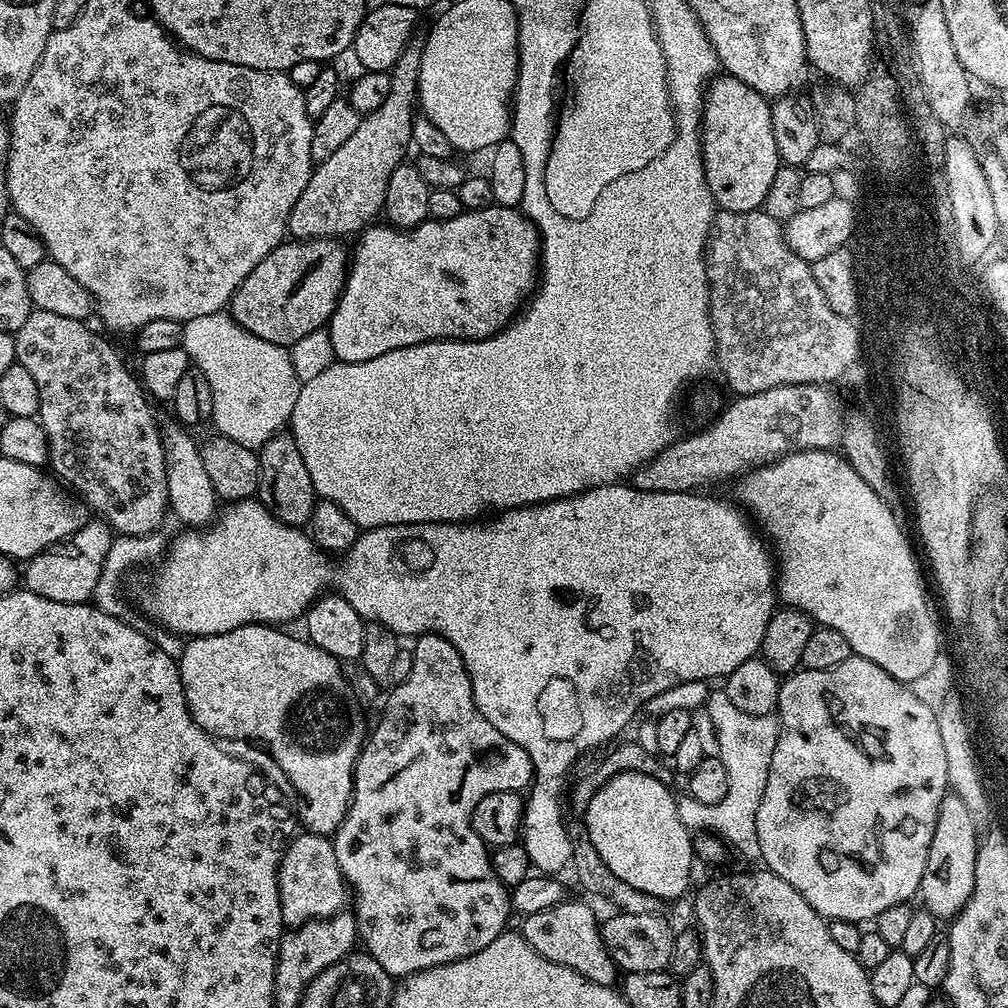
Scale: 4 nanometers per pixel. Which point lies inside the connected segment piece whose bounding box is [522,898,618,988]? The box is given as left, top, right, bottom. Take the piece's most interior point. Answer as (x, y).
(569, 934)

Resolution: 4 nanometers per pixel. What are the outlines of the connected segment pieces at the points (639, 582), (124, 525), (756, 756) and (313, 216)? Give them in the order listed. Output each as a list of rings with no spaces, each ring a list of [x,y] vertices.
[[[617,482],[591,488],[577,496],[548,500],[545,504],[511,508],[508,512],[501,512],[479,522],[387,524],[381,528],[370,528],[361,531],[339,559],[330,558],[329,553],[322,551],[307,531],[276,519],[259,499],[234,500],[225,507],[228,508],[225,512],[223,509],[203,530],[184,530],[169,546],[168,557],[156,572],[152,593],[148,596],[148,608],[152,611],[153,618],[161,624],[161,629],[181,638],[191,638],[226,634],[247,624],[284,626],[287,625],[284,624],[287,620],[299,621],[321,594],[334,590],[335,595],[346,598],[346,602],[350,602],[350,606],[354,606],[354,610],[358,610],[358,614],[366,622],[386,626],[397,637],[415,638],[435,634],[446,638],[454,646],[454,650],[462,654],[462,662],[472,683],[474,702],[482,718],[486,718],[486,722],[490,722],[494,730],[510,738],[510,742],[522,746],[532,763],[534,779],[526,796],[522,829],[522,843],[529,865],[540,874],[560,874],[564,867],[567,869],[572,864],[569,825],[564,822],[560,795],[565,795],[566,777],[575,761],[584,753],[615,741],[620,736],[619,732],[632,719],[631,724],[637,719],[644,704],[650,702],[650,698],[662,694],[662,690],[670,690],[670,686],[678,686],[682,682],[712,682],[715,681],[715,676],[727,678],[734,670],[738,670],[738,666],[742,666],[742,662],[753,659],[759,653],[766,626],[778,607],[778,568],[765,537],[754,527],[743,507],[735,503],[732,505],[728,500],[719,500],[716,496],[700,495],[704,494],[697,494],[695,491],[647,492],[632,487],[631,483]]]
[[[33,310],[14,334],[16,362],[26,366],[38,385],[38,419],[48,435],[51,471],[78,494],[113,533],[147,537],[163,522],[168,508],[162,428],[159,423],[156,425],[153,405],[133,369],[131,372],[124,365],[123,358],[112,349],[110,341],[95,336],[88,326],[82,320],[50,314],[50,310]]]
[[[716,690],[708,697],[706,713],[708,720],[712,723],[712,728],[716,731],[716,748],[720,760],[726,766],[728,775],[728,790],[726,798],[719,800],[717,804],[703,804],[698,802],[690,794],[681,795],[677,799],[674,809],[674,816],[685,829],[697,830],[704,828],[705,833],[718,836],[729,849],[732,848],[740,856],[759,857],[760,847],[758,846],[758,834],[756,833],[756,823],[758,822],[758,806],[762,806],[762,794],[766,790],[766,782],[770,774],[770,758],[774,758],[774,746],[778,742],[780,733],[780,722],[775,715],[763,716],[762,714],[745,714],[743,710],[738,710],[734,702],[722,690]]]
[[[416,38],[412,39],[391,70],[390,94],[386,94],[382,106],[361,115],[358,130],[354,130],[354,134],[350,134],[350,138],[346,138],[346,142],[342,142],[342,146],[338,146],[338,150],[334,150],[334,154],[330,154],[330,158],[319,161],[313,167],[310,182],[306,182],[306,190],[302,190],[298,202],[294,202],[292,207],[292,213],[288,219],[287,235],[289,237],[297,240],[345,238],[344,236],[350,235],[351,232],[353,234],[363,232],[377,219],[376,215],[379,217],[383,213],[386,202],[386,186],[390,182],[390,174],[394,174],[398,165],[405,163],[407,156],[404,155],[407,154],[408,148],[410,152],[412,144],[412,123],[416,121],[418,115],[421,51],[421,41]]]

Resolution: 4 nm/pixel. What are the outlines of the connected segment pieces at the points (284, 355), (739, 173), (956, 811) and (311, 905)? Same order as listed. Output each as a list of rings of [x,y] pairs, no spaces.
[[[227,311],[204,314],[185,321],[183,325],[181,348],[189,356],[189,361],[205,374],[210,382],[211,393],[214,394],[211,421],[216,426],[215,431],[242,446],[258,450],[287,425],[298,400],[302,382],[294,371],[291,351],[285,345],[268,342],[250,334]]]
[[[720,74],[707,85],[702,113],[704,173],[710,194],[725,212],[754,212],[763,205],[774,174],[782,167],[774,142],[772,109],[761,92]]]
[[[955,794],[945,796],[938,812],[938,822],[930,842],[930,854],[926,858],[926,870],[922,874],[918,893],[919,899],[924,899],[923,907],[941,921],[948,922],[959,916],[974,890],[978,843],[976,828],[978,821],[970,814],[966,802],[962,802],[962,798]]]
[[[305,831],[303,835],[287,841],[280,866],[276,869],[280,909],[289,929],[343,912],[347,905],[344,903],[350,900],[350,885],[344,878],[344,871],[338,866],[331,839],[310,831]]]

